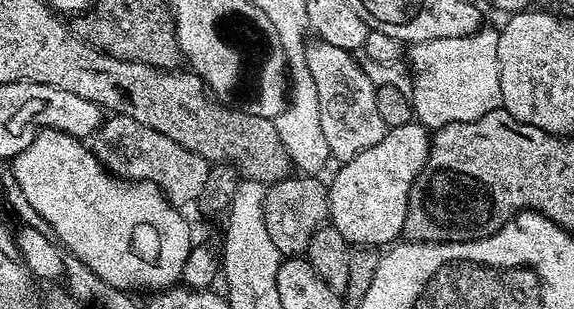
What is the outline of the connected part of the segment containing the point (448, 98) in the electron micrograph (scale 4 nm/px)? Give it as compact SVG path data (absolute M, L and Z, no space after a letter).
M482 28L467 36L451 36L447 40L427 40L418 42L408 51L407 66L412 73L414 92L411 99L416 121L430 131L440 126L456 122L479 120L487 112L501 106L501 89L499 88L499 52L497 51L498 31Z

